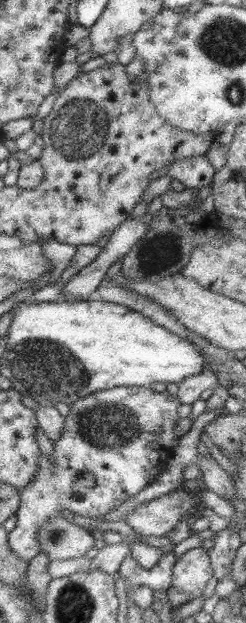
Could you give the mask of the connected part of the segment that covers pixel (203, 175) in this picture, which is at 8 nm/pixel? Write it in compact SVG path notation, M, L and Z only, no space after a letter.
M205 155L195 157L180 157L162 168L161 173L178 180L184 188L198 190L206 184L212 184L212 177L216 170L207 161Z

